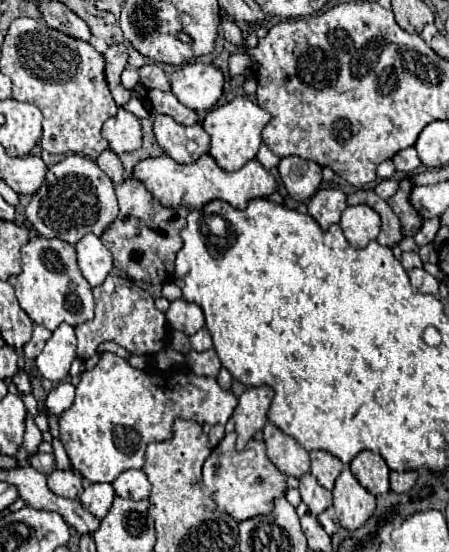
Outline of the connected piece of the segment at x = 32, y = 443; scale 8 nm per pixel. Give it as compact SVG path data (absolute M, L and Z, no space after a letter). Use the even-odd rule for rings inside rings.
M27 414L27 418L25 418L25 438L23 438L23 446L25 446L25 450L29 452L29 454L35 454L37 452L37 446L41 444L41 430L35 426L35 422L33 422L33 416L31 414Z

